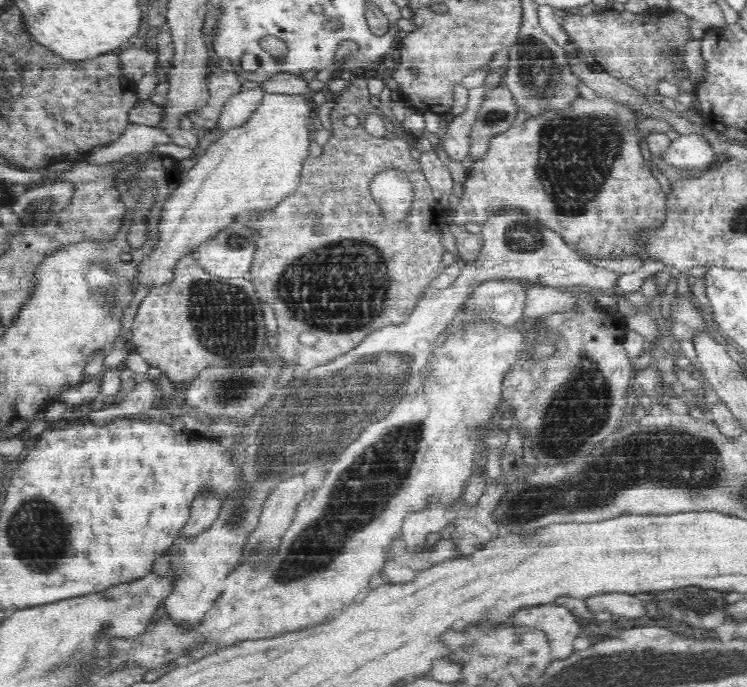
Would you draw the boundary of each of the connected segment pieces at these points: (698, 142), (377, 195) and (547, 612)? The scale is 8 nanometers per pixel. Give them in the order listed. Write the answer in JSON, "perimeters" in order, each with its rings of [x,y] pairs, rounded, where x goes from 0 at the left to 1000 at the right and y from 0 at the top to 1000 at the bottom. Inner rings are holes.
{"perimeters":[[[[913,197],[886,221],[886,234],[908,246],[928,246],[956,236],[956,217],[940,197]]],[[[517,247],[506,253],[495,268],[498,285],[514,306],[517,317],[535,320],[552,300],[552,268],[538,247]]],[[[742,878],[701,884],[693,886],[680,907],[727,920],[740,961],[760,958],[770,948],[766,933],[774,926],[776,910],[759,885]]]]}

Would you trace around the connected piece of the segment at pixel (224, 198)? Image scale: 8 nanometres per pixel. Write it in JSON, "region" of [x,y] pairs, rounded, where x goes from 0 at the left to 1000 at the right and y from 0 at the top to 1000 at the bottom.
{"region":[[[355,135],[345,157],[336,170],[321,183],[304,189],[284,213],[262,233],[262,242],[244,253],[238,274],[220,294],[212,341],[214,349],[203,354],[207,361],[197,374],[193,374],[185,386],[185,405],[179,408],[179,416],[222,415],[234,402],[236,384],[246,373],[257,371],[268,360],[268,355],[278,354],[295,338],[313,323],[316,311],[335,303],[335,306],[351,306],[364,303],[364,297],[373,295],[400,271],[404,236],[412,227],[415,205],[419,201],[419,188],[415,169],[420,166],[415,151],[404,137],[359,137]]]}

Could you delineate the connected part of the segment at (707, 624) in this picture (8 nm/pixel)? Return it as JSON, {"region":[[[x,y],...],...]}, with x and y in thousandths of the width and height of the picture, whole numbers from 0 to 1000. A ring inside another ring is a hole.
{"region":[[[910,856],[900,862],[876,862],[881,868],[878,879],[889,894],[900,894],[900,900],[908,904],[921,905],[928,913],[944,914],[948,917],[979,905],[975,901],[972,885],[975,879],[969,876],[969,863],[959,857],[949,856]]]}

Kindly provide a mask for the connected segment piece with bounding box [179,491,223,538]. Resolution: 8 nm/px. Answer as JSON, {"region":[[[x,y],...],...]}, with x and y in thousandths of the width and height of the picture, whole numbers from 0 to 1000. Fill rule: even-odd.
{"region":[[[282,715],[268,716],[266,722],[256,734],[254,754],[242,769],[240,780],[257,783],[268,774],[278,771],[293,751],[299,728],[284,721]]]}

